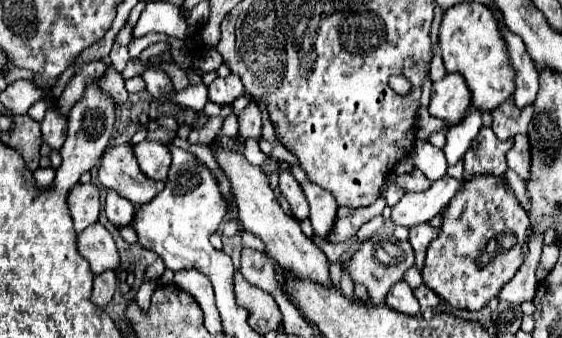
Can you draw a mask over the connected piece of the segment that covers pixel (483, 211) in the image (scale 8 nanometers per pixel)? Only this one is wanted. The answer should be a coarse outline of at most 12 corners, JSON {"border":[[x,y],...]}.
{"border":[[504,176],[444,210],[422,280],[472,312],[522,266],[530,220]]}

